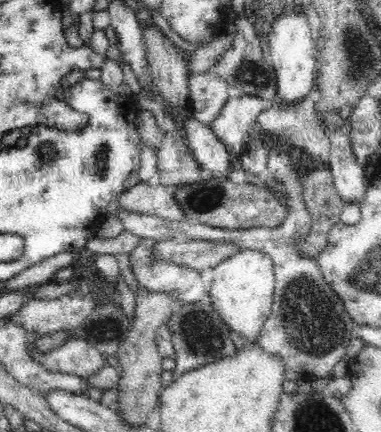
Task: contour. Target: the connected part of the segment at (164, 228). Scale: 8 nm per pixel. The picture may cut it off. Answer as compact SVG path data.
M271 148L268 149L268 168L266 176L269 179L275 179L280 184L280 191L284 194L284 196L287 198L287 202L289 203L289 213L284 218L284 221L277 227L277 228L269 228L269 227L255 227L252 229L237 229L237 230L231 230L226 228L215 228L212 226L209 226L207 224L200 223L199 221L192 221L192 220L180 220L180 221L169 221L162 218L159 218L158 216L149 216L145 214L137 214L136 212L124 212L124 210L120 210L120 206L118 206L118 199L113 199L111 202L109 202L109 206L107 206L107 215L115 215L117 216L121 222L124 224L124 230L127 230L127 232L135 234L137 237L140 237L141 239L151 239L155 241L161 241L164 239L182 239L186 241L206 241L206 242L217 242L217 243L233 243L237 245L240 250L245 249L255 249L260 251L265 251L274 261L274 267L275 267L275 290L274 290L274 299L273 299L273 306L271 314L266 318L266 321L264 322L263 328L261 329L260 336L257 340L259 345L263 347L263 351L269 353L269 354L277 354L281 355L281 359L285 361L286 368L289 368L289 370L293 370L293 372L297 372L298 376L305 379L305 380L315 380L317 378L325 378L330 374L330 371L335 368L335 364L339 362L339 360L343 360L343 357L346 357L347 352L347 344L353 340L353 330L355 330L356 322L352 320L352 318L348 315L348 312L345 310L345 307L343 306L343 301L339 299L339 295L333 291L333 288L331 288L331 285L327 283L325 280L325 277L323 277L323 273L321 273L321 267L319 267L319 261L317 261L316 258L309 258L303 253L301 253L301 247L297 247L297 244L302 239L307 239L308 235L310 234L309 230L311 230L311 224L312 224L312 218L311 215L307 212L304 198L302 197L302 183L301 181L305 178L303 177L301 179L301 176L299 176L299 173L297 173L297 168L293 165L289 165L288 161L286 161L285 156L279 154L276 149Z

